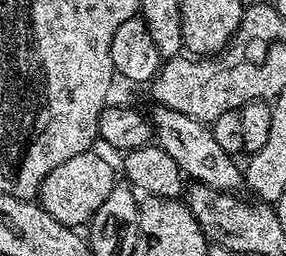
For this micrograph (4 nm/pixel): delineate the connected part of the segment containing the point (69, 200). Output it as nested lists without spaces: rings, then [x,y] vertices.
[[[89,149],[78,153],[78,157],[70,157],[70,161],[62,161],[62,165],[58,165],[58,169],[54,169],[54,173],[42,181],[38,202],[46,209],[46,213],[50,213],[50,217],[54,217],[54,221],[80,229],[94,217],[98,205],[110,197],[117,185],[117,168],[115,171],[111,161],[106,156],[99,155],[96,149]]]

